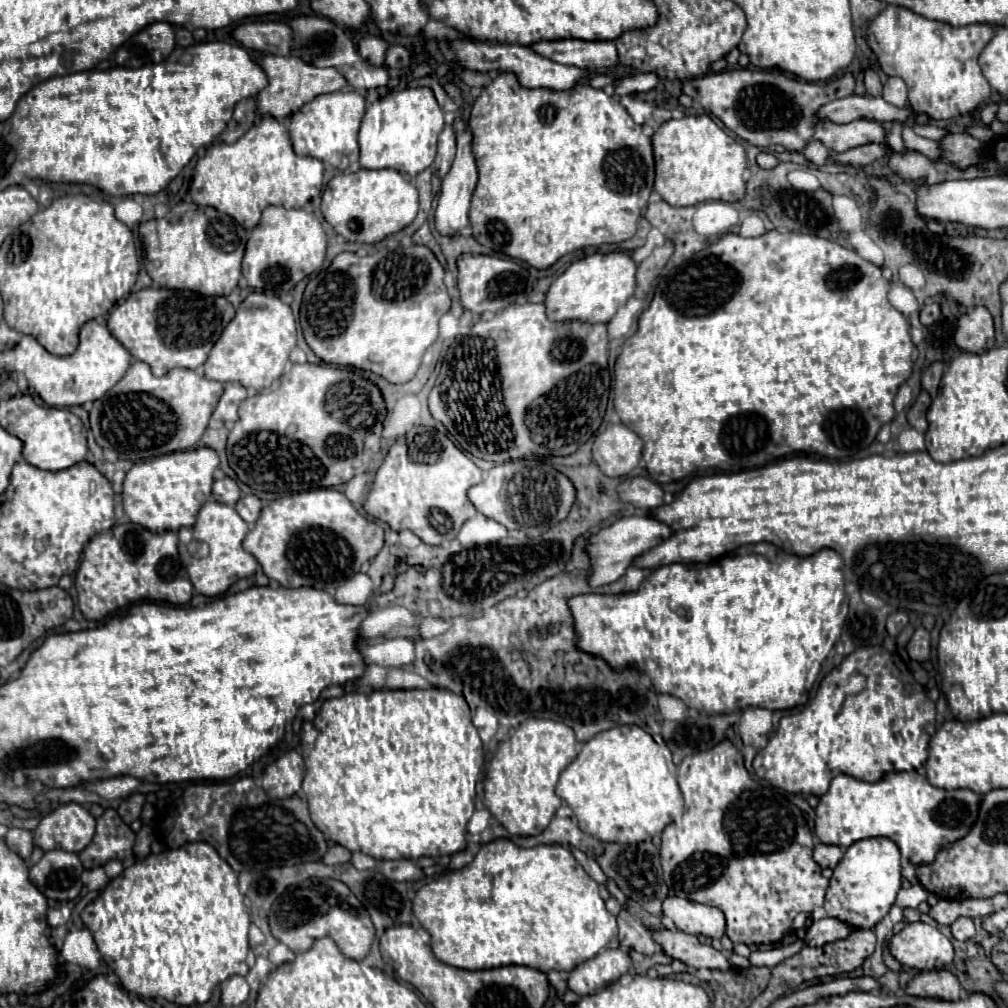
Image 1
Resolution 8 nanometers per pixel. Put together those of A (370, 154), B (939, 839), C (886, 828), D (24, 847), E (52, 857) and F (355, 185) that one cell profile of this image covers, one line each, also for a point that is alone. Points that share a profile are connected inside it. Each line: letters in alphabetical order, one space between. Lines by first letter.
A
B C
D
E
F

